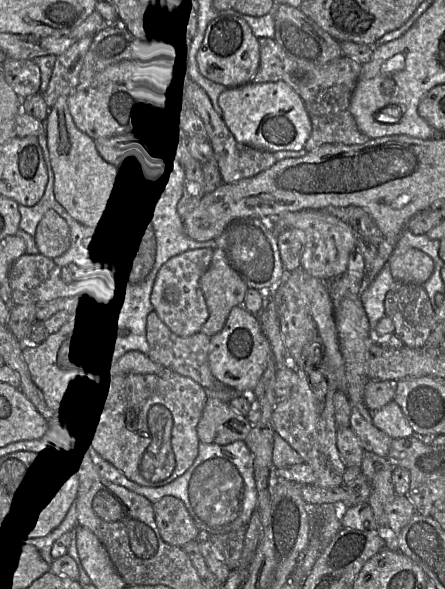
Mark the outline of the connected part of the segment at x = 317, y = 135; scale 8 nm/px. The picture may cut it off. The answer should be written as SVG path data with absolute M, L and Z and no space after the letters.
M259 38L259 47L260 64L252 82L284 81L302 98L312 122L312 132L304 146L308 152L328 143L355 145L370 140L359 130L350 111L350 99L362 68L359 62L346 55L324 65L294 60L274 38Z

